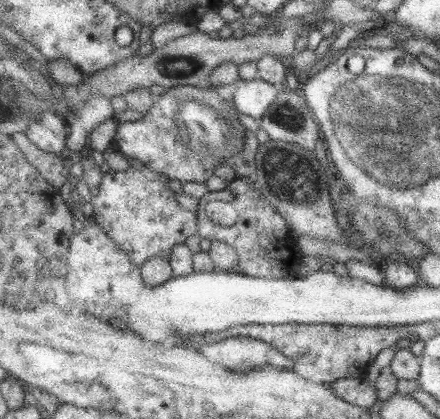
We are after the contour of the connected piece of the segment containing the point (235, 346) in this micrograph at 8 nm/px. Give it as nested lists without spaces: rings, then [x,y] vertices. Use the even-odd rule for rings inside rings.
[[[234,336],[198,347],[202,347],[202,355],[208,361],[218,363],[228,371],[248,373],[264,364],[286,370],[294,367],[292,360],[272,345],[246,336]]]

